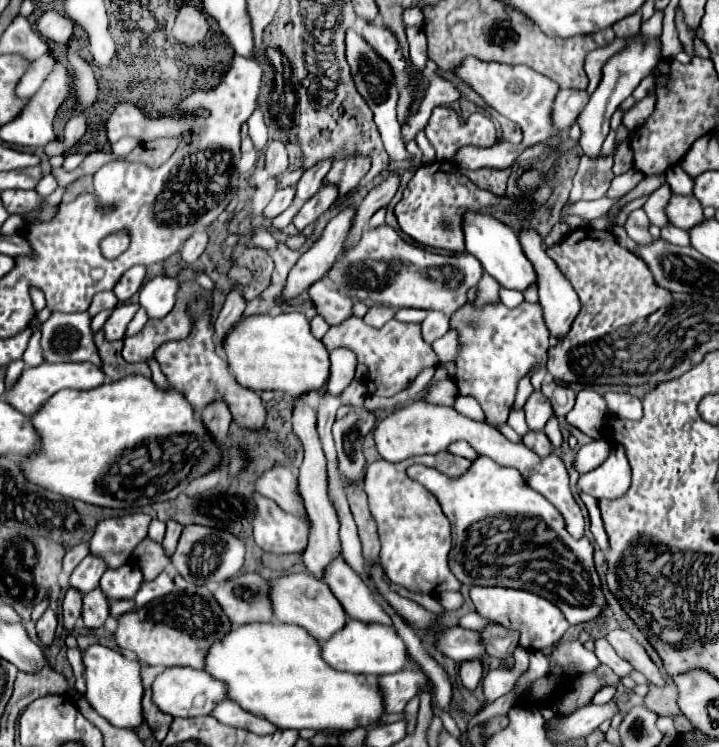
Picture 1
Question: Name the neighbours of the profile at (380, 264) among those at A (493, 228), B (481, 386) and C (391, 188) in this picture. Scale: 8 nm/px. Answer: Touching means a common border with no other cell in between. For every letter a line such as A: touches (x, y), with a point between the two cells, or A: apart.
A: touches (476, 258)
B: touches (457, 309)
C: touches (357, 240)

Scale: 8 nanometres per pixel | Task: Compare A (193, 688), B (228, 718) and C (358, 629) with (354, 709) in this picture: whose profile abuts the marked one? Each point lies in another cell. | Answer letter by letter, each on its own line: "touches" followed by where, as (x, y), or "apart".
A: touches (217, 679)
B: touches (252, 713)
C: touches (338, 669)

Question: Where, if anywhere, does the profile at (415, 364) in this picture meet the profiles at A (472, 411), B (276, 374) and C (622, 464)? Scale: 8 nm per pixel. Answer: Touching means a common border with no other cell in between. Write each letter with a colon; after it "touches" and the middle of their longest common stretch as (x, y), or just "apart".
A: apart
B: touches (324, 346)
C: apart

